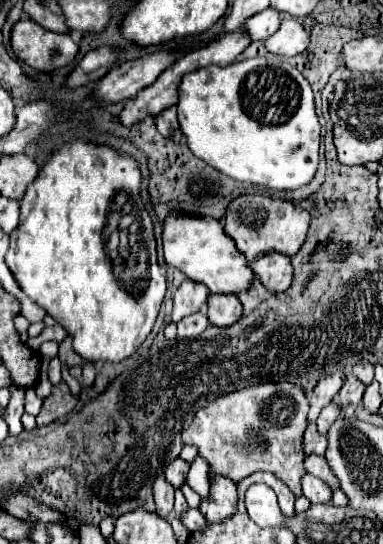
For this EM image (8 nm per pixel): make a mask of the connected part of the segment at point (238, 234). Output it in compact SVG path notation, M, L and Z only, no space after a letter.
M240 195L236 197L222 217L224 233L234 239L238 251L246 255L248 263L264 257L266 253L282 253L282 255L294 255L300 245L306 239L306 231L310 225L310 215L294 205L292 201L262 197L262 195Z

